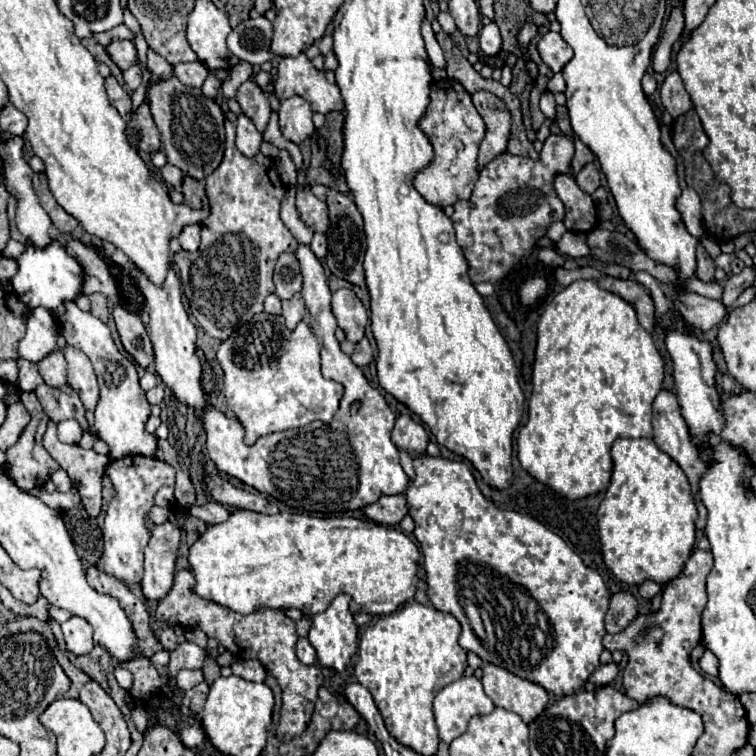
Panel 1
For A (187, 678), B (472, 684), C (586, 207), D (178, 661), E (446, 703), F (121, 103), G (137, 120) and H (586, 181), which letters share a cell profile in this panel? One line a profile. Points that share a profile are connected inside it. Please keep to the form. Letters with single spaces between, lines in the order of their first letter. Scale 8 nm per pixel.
A
B E
C
D
F
G
H

